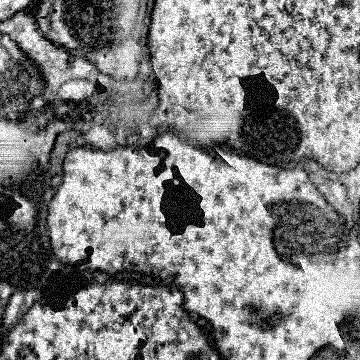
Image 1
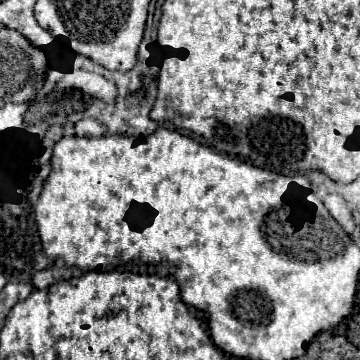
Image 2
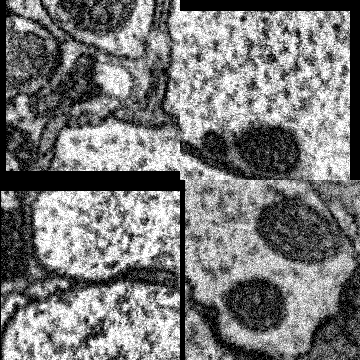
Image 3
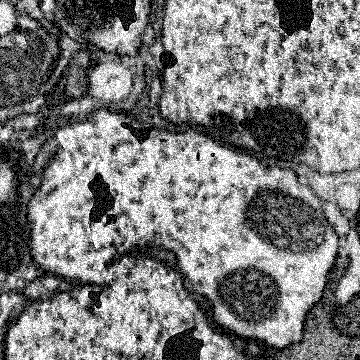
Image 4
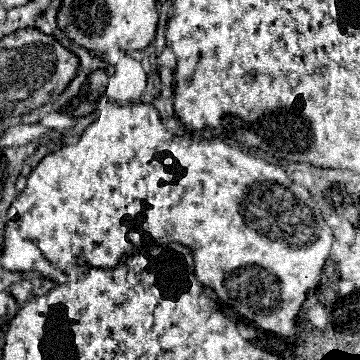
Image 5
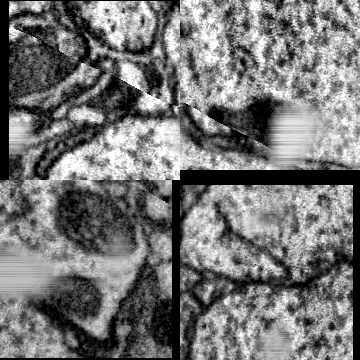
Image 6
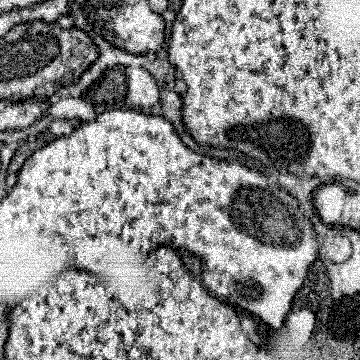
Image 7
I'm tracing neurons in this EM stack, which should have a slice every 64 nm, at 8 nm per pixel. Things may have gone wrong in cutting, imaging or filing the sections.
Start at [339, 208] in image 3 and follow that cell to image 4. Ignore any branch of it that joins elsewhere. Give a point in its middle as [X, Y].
[341, 223]

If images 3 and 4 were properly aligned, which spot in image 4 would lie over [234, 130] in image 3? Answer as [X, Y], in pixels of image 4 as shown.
[242, 110]

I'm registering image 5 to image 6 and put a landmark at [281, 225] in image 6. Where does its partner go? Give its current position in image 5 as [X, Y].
[98, 206]

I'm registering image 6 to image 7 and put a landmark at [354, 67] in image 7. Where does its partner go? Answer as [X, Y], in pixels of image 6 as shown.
[342, 51]

